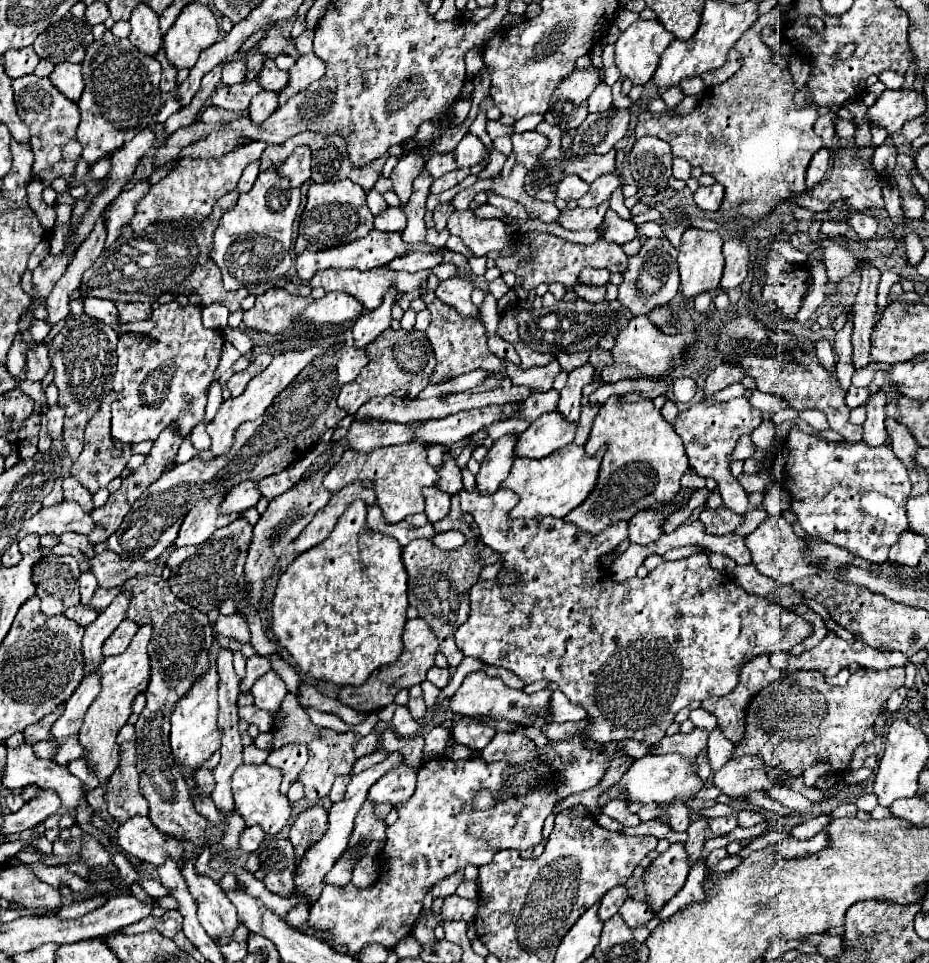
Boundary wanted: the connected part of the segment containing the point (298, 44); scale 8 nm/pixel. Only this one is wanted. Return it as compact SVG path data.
M304 31L300 37L292 39L298 55L308 55L312 51L312 39L314 39L314 31Z

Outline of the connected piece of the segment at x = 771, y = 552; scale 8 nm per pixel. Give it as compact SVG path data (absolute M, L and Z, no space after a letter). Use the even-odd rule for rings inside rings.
M784 515L768 517L766 521L762 521L756 527L756 531L746 535L746 547L752 553L752 565L762 575L768 575L780 583L792 583L796 579L816 575L816 567L808 567L808 563L804 563L804 559L800 559L800 547L798 545L800 543L796 543L796 533L794 533L792 525L784 519Z

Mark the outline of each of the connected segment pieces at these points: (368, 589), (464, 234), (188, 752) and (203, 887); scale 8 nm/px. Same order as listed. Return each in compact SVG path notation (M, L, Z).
M358 499L344 511L344 515L338 519L334 531L328 535L328 539L324 539L324 543L318 543L316 547L304 551L302 555L298 555L288 565L288 569L278 579L274 601L272 601L272 631L278 639L278 645L290 655L290 659L300 667L300 671L304 675L314 677L314 679L322 679L322 681L330 681L330 683L340 685L340 687L344 687L344 685L362 685L374 669L378 669L382 665L388 665L388 663L398 659L398 655L402 653L402 639L400 637L402 637L402 627L406 623L406 607L408 607L408 595L406 595L408 575L404 571L400 551L402 551L402 547L396 543L396 539L392 539L384 533L376 533L376 531L366 527L366 503Z
M472 211L452 213L448 219L448 229L458 235L474 257L484 257L490 251L502 251L508 245L510 227L500 219L476 219Z
M218 641L212 643L212 667L196 687L184 699L176 703L176 709L172 711L172 731L170 731L170 747L172 747L172 757L180 767L192 767L198 769L220 749L220 731L216 727L216 715L218 715L218 697L216 697L216 687L218 687L218 675L216 675L216 651L220 651Z
M196 851L188 855L180 867L180 873L188 885L188 893L194 897L198 905L198 921L210 937L228 941L238 925L236 907L232 907L218 883L214 883L208 875L198 873L196 857Z

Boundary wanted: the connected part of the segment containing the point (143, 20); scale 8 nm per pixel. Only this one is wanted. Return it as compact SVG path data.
M140 3L134 7L130 17L130 41L146 55L156 55L156 51L162 47L162 35L158 31L158 15L148 9L146 3Z

